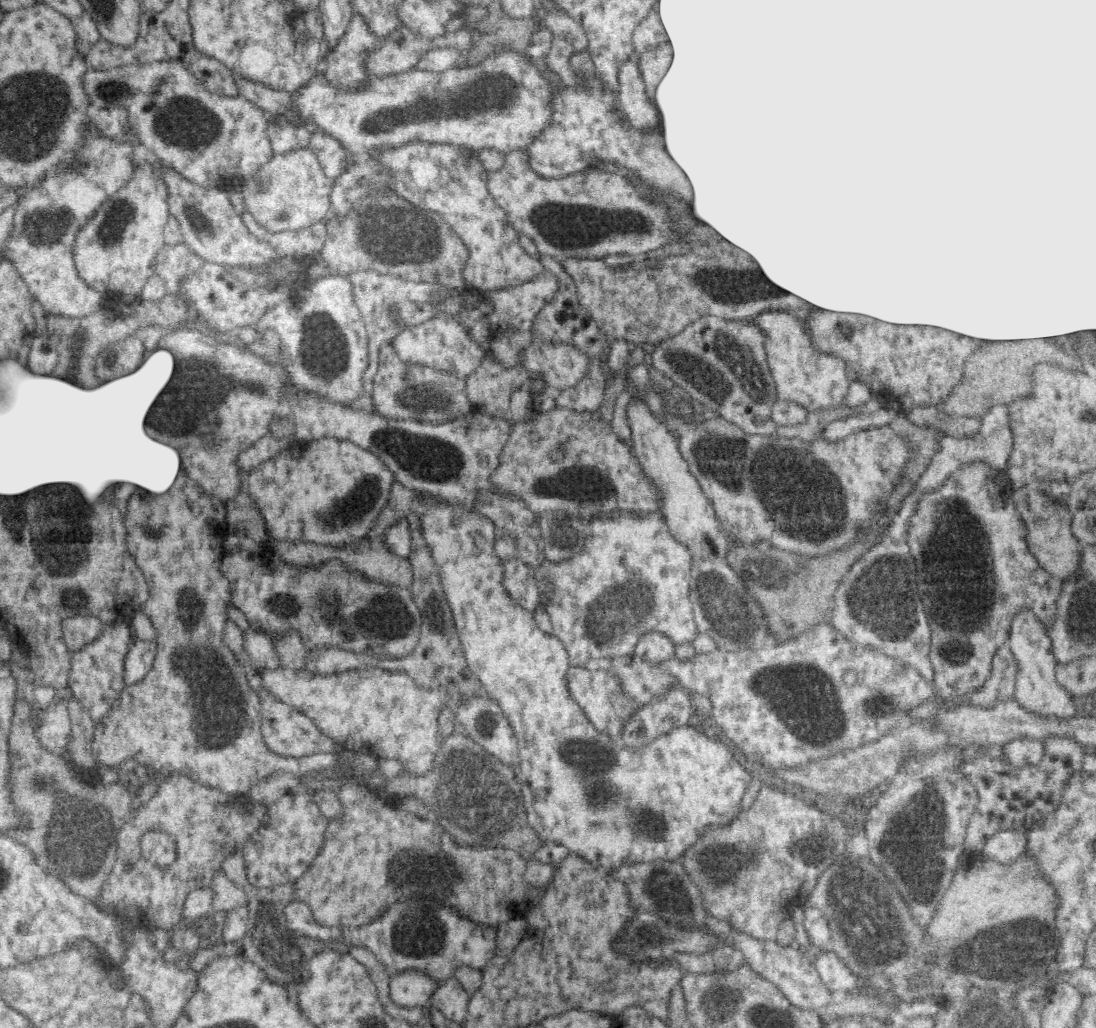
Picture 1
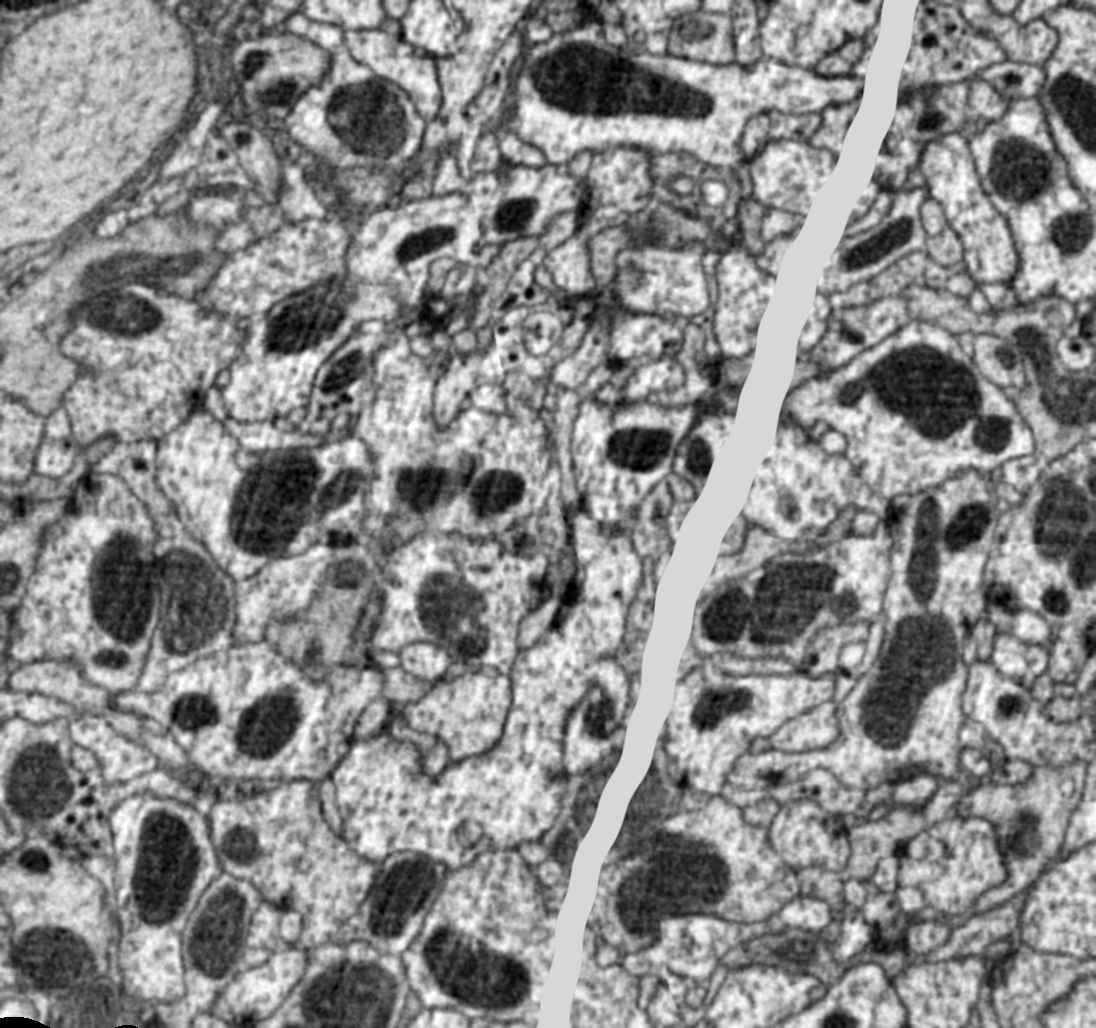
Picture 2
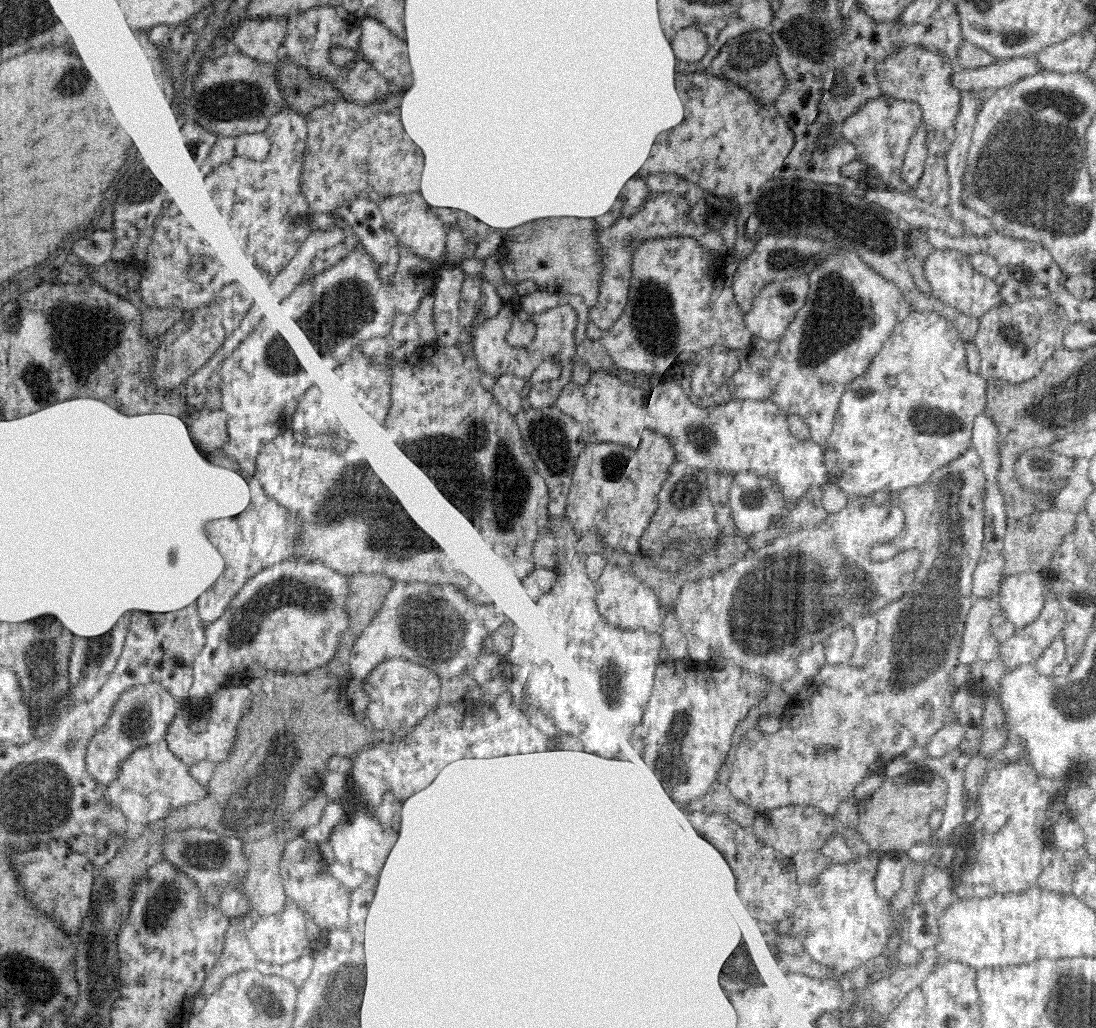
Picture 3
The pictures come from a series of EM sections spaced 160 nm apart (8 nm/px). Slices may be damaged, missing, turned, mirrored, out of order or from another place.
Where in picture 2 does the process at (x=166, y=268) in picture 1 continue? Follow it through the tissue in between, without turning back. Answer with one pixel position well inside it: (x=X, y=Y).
(x=947, y=248)

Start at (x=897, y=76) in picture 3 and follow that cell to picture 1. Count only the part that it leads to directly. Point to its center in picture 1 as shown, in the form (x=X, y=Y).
(x=114, y=253)

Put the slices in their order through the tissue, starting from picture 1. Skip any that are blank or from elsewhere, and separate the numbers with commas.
1, 2, 3

